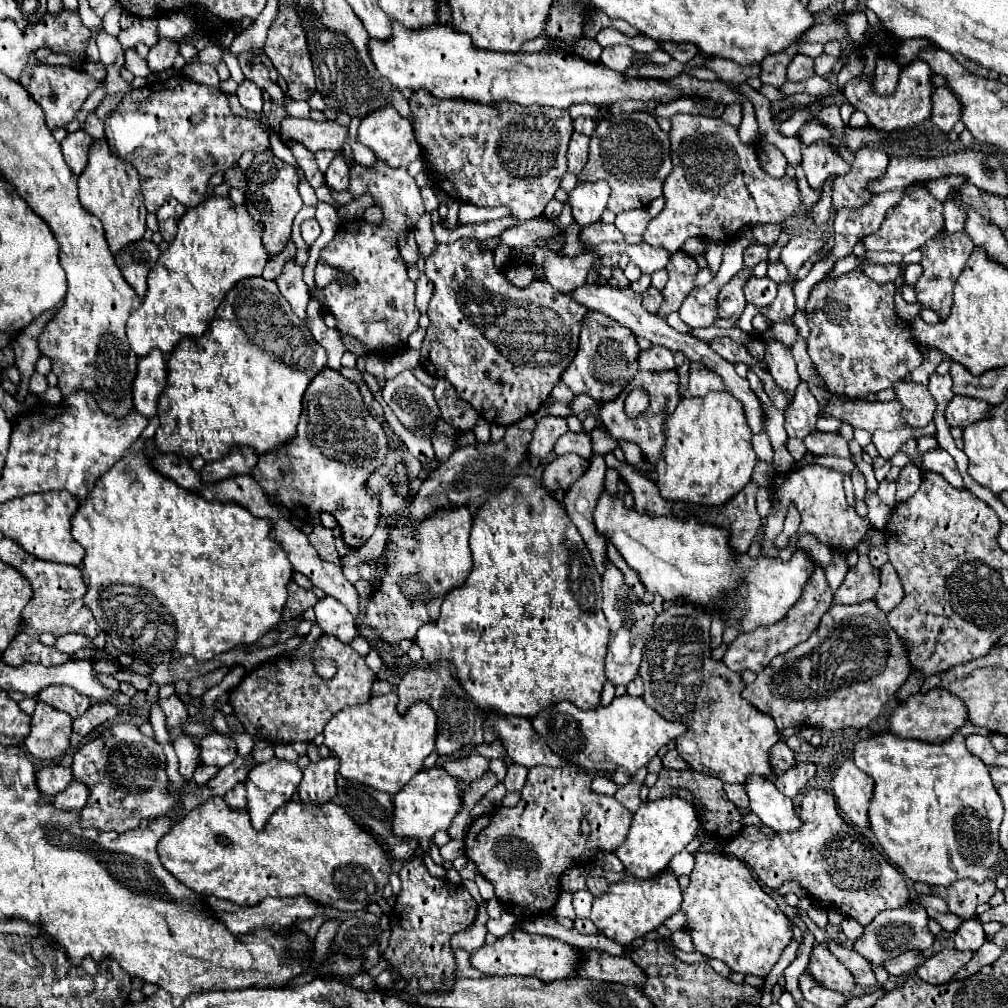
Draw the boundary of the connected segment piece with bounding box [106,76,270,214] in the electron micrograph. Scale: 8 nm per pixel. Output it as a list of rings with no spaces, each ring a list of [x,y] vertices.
[[[176,76],[172,90],[164,90],[158,82],[128,92],[106,118],[106,140],[120,160],[140,172],[146,210],[156,214],[168,198],[176,198],[186,208],[198,206],[212,174],[226,172],[248,150],[258,154],[270,150],[270,128],[260,120],[236,116],[220,88]]]

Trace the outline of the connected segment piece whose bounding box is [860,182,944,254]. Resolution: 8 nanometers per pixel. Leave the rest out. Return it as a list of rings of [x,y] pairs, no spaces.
[[[916,182],[908,188],[908,194],[902,198],[902,202],[888,210],[888,216],[882,222],[880,230],[870,234],[870,236],[864,236],[860,242],[864,244],[864,248],[868,252],[892,250],[892,252],[898,252],[898,254],[908,254],[908,252],[920,248],[922,244],[926,244],[942,228],[944,228],[942,202],[938,202],[920,182]]]

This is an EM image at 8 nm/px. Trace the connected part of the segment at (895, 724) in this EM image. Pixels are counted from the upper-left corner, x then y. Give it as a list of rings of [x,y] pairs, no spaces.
[[[930,690],[928,694],[912,694],[904,702],[900,702],[892,714],[888,716],[888,730],[898,738],[916,738],[928,742],[942,742],[950,738],[964,722],[968,720],[964,702],[956,696],[948,694],[948,690]]]

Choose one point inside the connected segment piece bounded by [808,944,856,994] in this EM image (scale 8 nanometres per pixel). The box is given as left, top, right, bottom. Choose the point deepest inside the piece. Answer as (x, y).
(824, 967)

